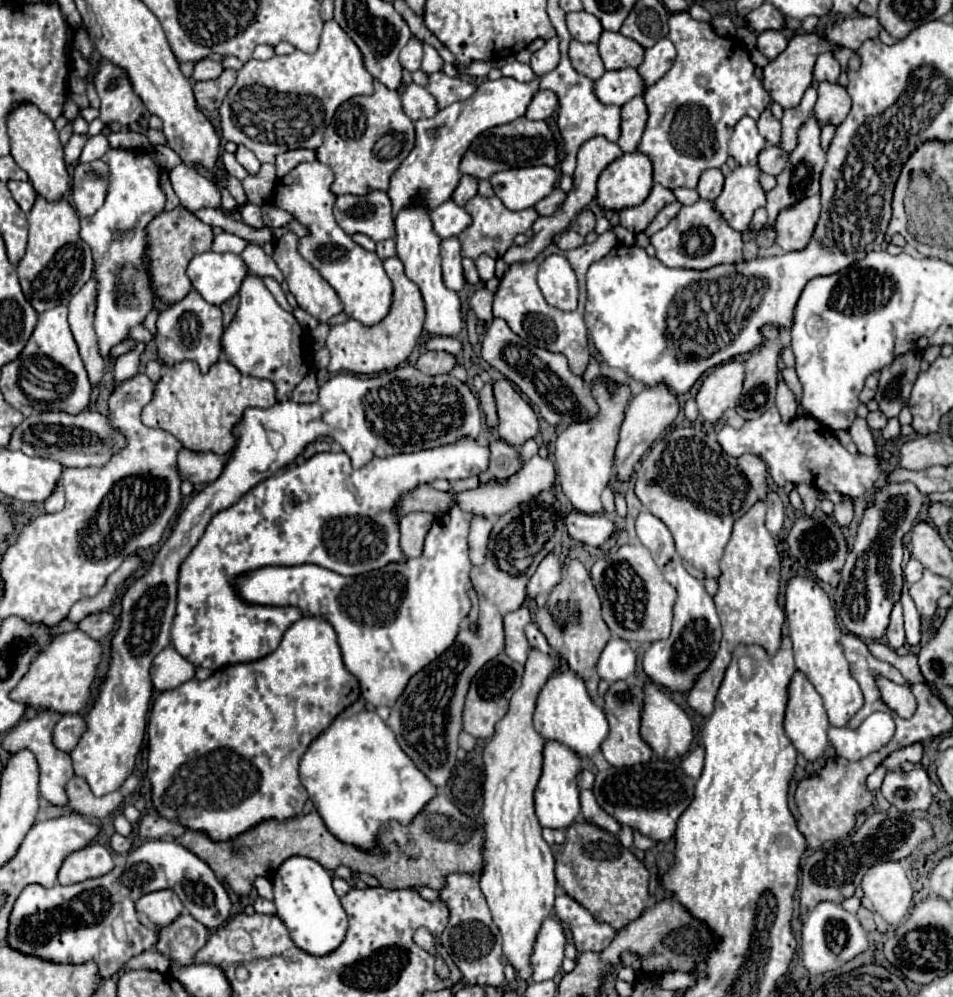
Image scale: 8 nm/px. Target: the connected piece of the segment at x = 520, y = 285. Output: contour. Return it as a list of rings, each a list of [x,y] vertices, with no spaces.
[[[550,244],[538,258],[534,258],[528,264],[514,264],[508,268],[508,272],[504,274],[504,278],[500,280],[500,288],[494,296],[494,318],[502,318],[506,320],[506,324],[510,326],[510,330],[514,334],[518,334],[522,340],[550,350],[550,352],[560,352],[568,358],[568,366],[576,376],[582,376],[586,366],[588,366],[588,358],[590,358],[590,350],[588,350],[588,330],[584,324],[584,312],[582,312],[582,304],[580,308],[576,308],[574,312],[562,312],[554,306],[550,306],[538,284],[536,284],[536,270],[542,264],[544,258],[548,258],[550,254],[562,254],[562,250],[556,244]]]

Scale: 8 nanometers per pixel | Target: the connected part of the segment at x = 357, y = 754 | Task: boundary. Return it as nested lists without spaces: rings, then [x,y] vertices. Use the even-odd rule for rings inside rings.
[[[364,710],[350,718],[336,718],[326,732],[322,732],[306,750],[300,762],[300,780],[310,794],[318,814],[326,822],[328,830],[342,842],[354,842],[362,850],[370,850],[376,842],[376,834],[382,822],[398,820],[410,822],[422,806],[436,796],[436,788],[430,780],[410,762],[410,758],[398,746],[394,732],[374,710]]]

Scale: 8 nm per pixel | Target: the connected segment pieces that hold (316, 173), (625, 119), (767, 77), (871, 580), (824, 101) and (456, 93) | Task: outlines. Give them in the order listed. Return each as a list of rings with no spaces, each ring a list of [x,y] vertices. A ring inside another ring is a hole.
[[[300,162],[292,168],[284,178],[276,182],[272,194],[272,206],[290,212],[308,234],[298,240],[300,256],[320,272],[320,276],[336,290],[344,314],[352,320],[358,320],[362,326],[376,326],[390,310],[392,302],[392,282],[382,268],[382,260],[376,252],[368,252],[358,246],[336,222],[332,216],[334,194],[330,192],[330,184],[334,182],[334,174],[322,162]]]
[[[634,96],[622,106],[622,134],[616,142],[624,152],[634,152],[646,124],[646,106],[642,96]]]
[[[804,32],[804,34],[792,36],[792,40],[788,42],[788,48],[762,68],[762,74],[764,74],[762,88],[782,108],[794,108],[794,106],[798,106],[798,102],[802,100],[806,88],[812,82],[812,68],[814,68],[814,62],[818,58],[818,54],[822,54],[826,50],[834,50],[834,48],[836,46],[832,42],[828,42],[826,38],[818,36],[816,32]]]
[[[900,482],[886,484],[880,492],[876,492],[872,506],[866,508],[856,542],[844,564],[844,576],[834,592],[836,612],[848,632],[870,640],[880,640],[884,636],[890,610],[898,602],[898,594],[904,586],[902,538],[914,526],[922,504],[924,494],[920,494],[912,482]]]
[[[822,82],[818,86],[818,100],[814,106],[814,116],[818,116],[820,124],[832,122],[838,126],[846,114],[850,112],[850,96],[844,86],[838,82]]]
[[[436,72],[436,74],[428,76],[426,90],[436,98],[438,110],[442,110],[442,108],[450,106],[450,102],[458,102],[458,100],[470,98],[470,94],[474,94],[476,86],[468,84],[460,76],[450,78],[444,72]]]

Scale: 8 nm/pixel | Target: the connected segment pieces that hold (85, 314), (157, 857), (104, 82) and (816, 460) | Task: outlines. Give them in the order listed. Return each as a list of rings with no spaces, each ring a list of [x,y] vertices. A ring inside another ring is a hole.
[[[92,276],[68,304],[70,328],[74,332],[74,340],[80,348],[80,356],[84,360],[92,386],[100,382],[102,372],[106,368],[106,362],[102,362],[102,356],[98,354],[98,342],[94,334],[94,312],[96,312],[96,296],[98,296],[96,284],[98,282]]]
[[[146,840],[144,844],[140,844],[138,848],[128,852],[124,864],[114,866],[108,874],[104,874],[100,878],[84,880],[84,882],[70,884],[70,886],[54,884],[50,890],[44,886],[38,886],[38,884],[26,886],[26,890],[22,890],[22,894],[18,896],[18,902],[14,904],[14,910],[10,914],[10,930],[8,930],[6,942],[10,946],[14,946],[16,950],[22,950],[24,954],[38,954],[40,958],[50,958],[54,962],[80,964],[80,962],[96,960],[100,964],[100,976],[108,978],[114,972],[118,972],[128,958],[132,958],[156,944],[154,932],[148,928],[140,928],[140,922],[134,914],[134,902],[142,894],[162,890],[162,888],[172,888],[180,896],[182,904],[190,906],[190,914],[210,930],[220,928],[230,916],[232,902],[228,898],[228,892],[222,886],[222,882],[214,876],[210,866],[206,866],[206,862],[202,862],[194,852],[190,852],[188,848],[184,848],[182,844],[178,844],[174,840]],[[82,904],[98,904],[98,906],[86,908],[82,914]],[[116,920],[120,920],[124,926],[124,932],[126,932],[124,940],[120,940],[114,932]]]
[[[102,60],[92,82],[102,100],[100,120],[106,126],[120,124],[126,128],[144,112],[142,100],[134,94],[130,80],[122,68],[110,64],[108,60]]]
[[[776,406],[766,410],[766,414],[762,414],[756,420],[746,420],[744,426],[738,430],[724,424],[718,430],[718,442],[734,458],[742,454],[760,456],[766,462],[768,472],[778,486],[784,486],[786,482],[812,484],[816,486],[818,492],[824,492],[824,494],[840,492],[840,494],[858,498],[866,494],[870,488],[874,488],[874,482],[876,482],[872,458],[852,456],[838,442],[834,432],[822,422],[818,422],[814,416],[796,416],[784,422]]]

